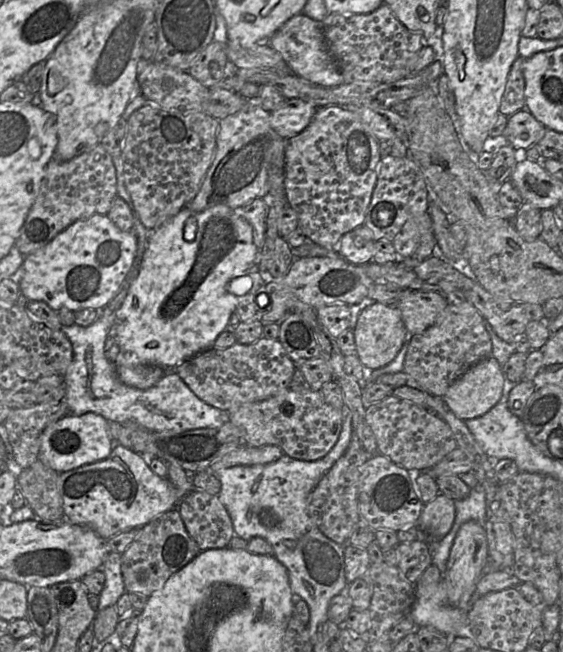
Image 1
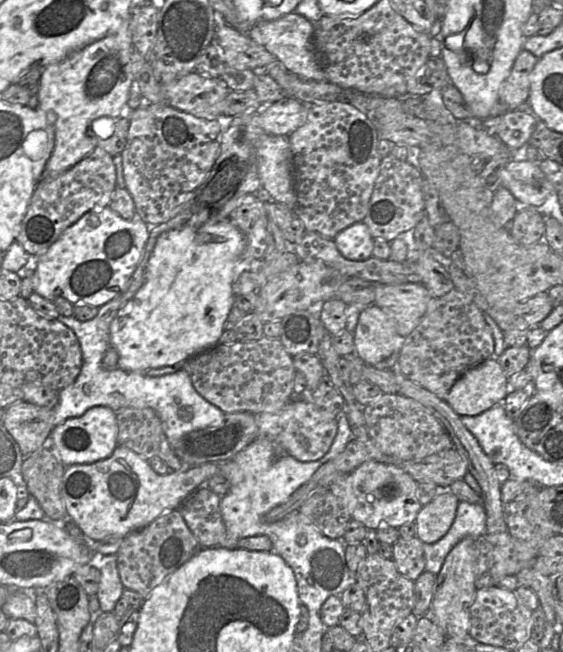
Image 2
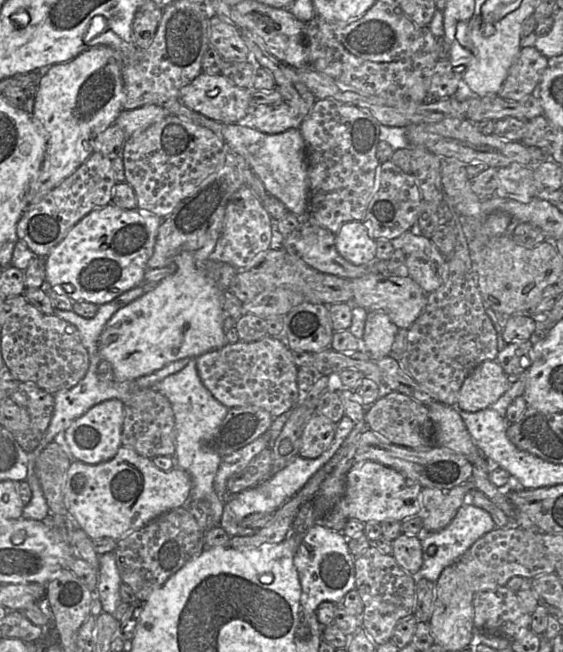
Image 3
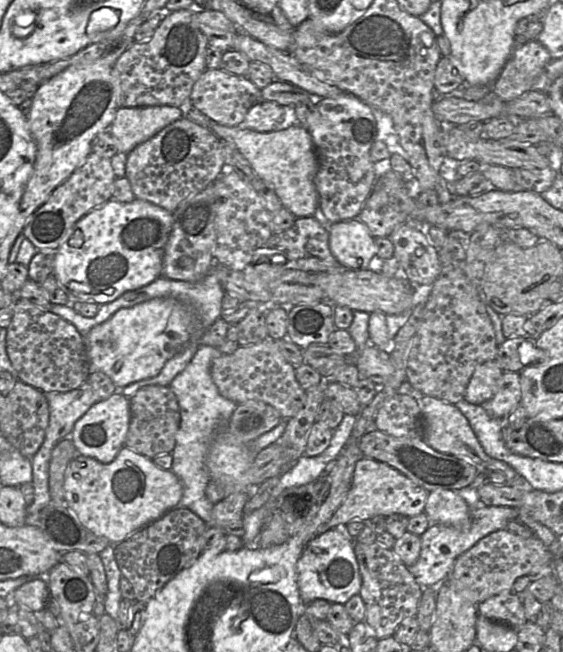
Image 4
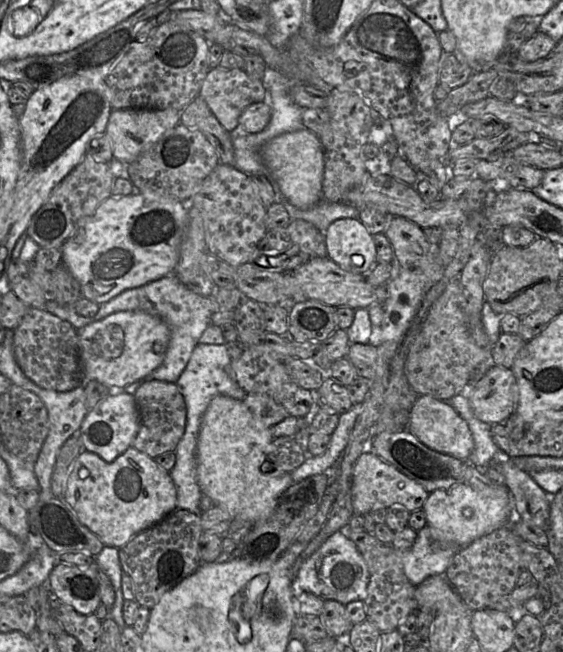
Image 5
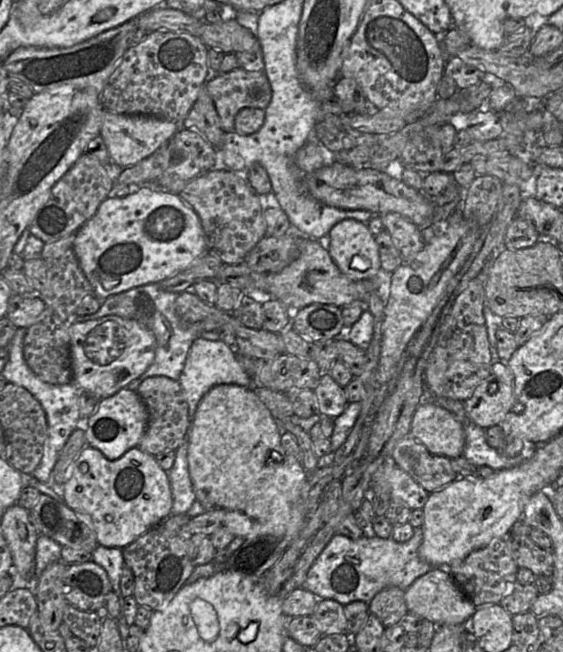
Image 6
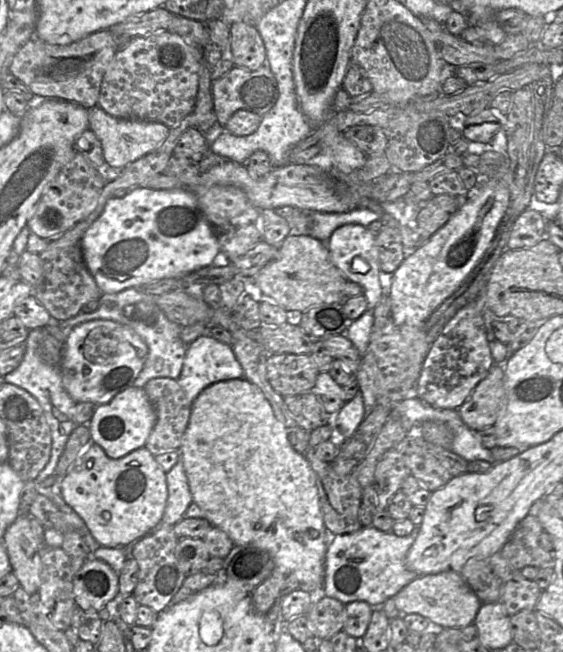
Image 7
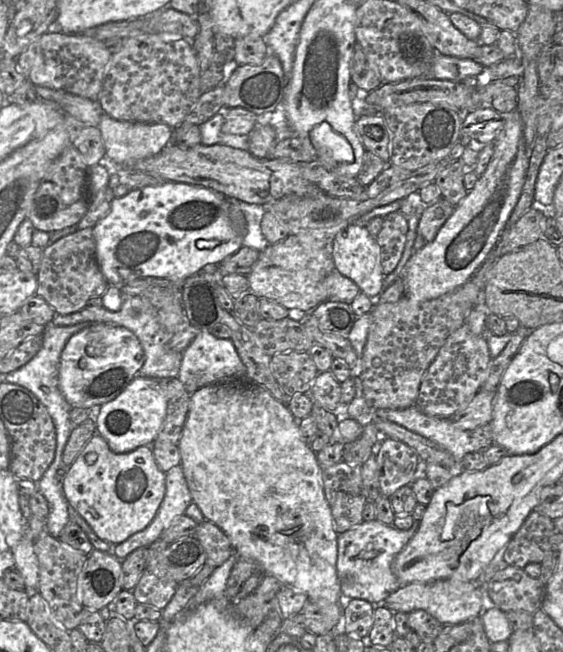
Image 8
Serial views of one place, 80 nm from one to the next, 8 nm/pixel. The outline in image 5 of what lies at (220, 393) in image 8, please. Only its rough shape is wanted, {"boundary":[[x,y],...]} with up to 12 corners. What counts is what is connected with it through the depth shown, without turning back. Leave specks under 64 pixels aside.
{"boundary":[[212,399],[197,440],[202,494],[235,520],[268,518],[291,473],[271,427]]}

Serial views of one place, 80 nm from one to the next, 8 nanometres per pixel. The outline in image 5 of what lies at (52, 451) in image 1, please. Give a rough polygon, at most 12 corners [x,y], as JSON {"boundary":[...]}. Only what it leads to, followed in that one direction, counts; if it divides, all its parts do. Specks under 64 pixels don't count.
{"boundary":[[132,394],[89,410],[82,449],[111,463],[132,446],[140,424]]}

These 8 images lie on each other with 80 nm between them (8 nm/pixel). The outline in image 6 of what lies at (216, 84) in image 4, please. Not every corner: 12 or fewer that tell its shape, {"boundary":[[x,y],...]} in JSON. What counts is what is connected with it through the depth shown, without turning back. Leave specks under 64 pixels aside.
{"boundary":[[265,71],[211,73],[206,87],[225,132],[241,109],[266,109]]}

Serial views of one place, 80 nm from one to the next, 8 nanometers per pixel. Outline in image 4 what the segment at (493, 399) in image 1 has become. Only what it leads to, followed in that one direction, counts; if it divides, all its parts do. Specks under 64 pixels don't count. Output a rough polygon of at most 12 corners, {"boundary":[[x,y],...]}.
{"boundary":[[478,365],[464,400],[483,405],[497,392],[502,369]]}

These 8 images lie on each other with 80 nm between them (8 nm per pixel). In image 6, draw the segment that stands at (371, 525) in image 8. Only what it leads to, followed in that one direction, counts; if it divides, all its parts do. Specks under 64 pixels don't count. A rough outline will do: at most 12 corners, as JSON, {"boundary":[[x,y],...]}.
{"boundary":[[335,534],[299,588],[343,606],[434,568],[403,543]]}

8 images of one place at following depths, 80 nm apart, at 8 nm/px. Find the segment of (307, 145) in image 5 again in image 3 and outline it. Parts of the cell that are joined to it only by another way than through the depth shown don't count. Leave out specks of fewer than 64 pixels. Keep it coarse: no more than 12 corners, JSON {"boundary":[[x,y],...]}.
{"boundary":[[179,98],[161,107],[220,135],[270,195],[307,217],[307,152],[299,128],[267,134],[224,124]]}

